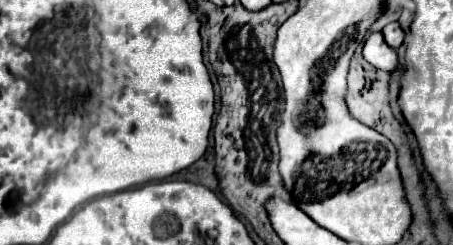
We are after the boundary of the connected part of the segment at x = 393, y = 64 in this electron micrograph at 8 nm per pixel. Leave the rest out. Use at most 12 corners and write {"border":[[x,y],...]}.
{"border":[[381,33],[369,35],[363,57],[387,73],[399,69],[399,55]]}

